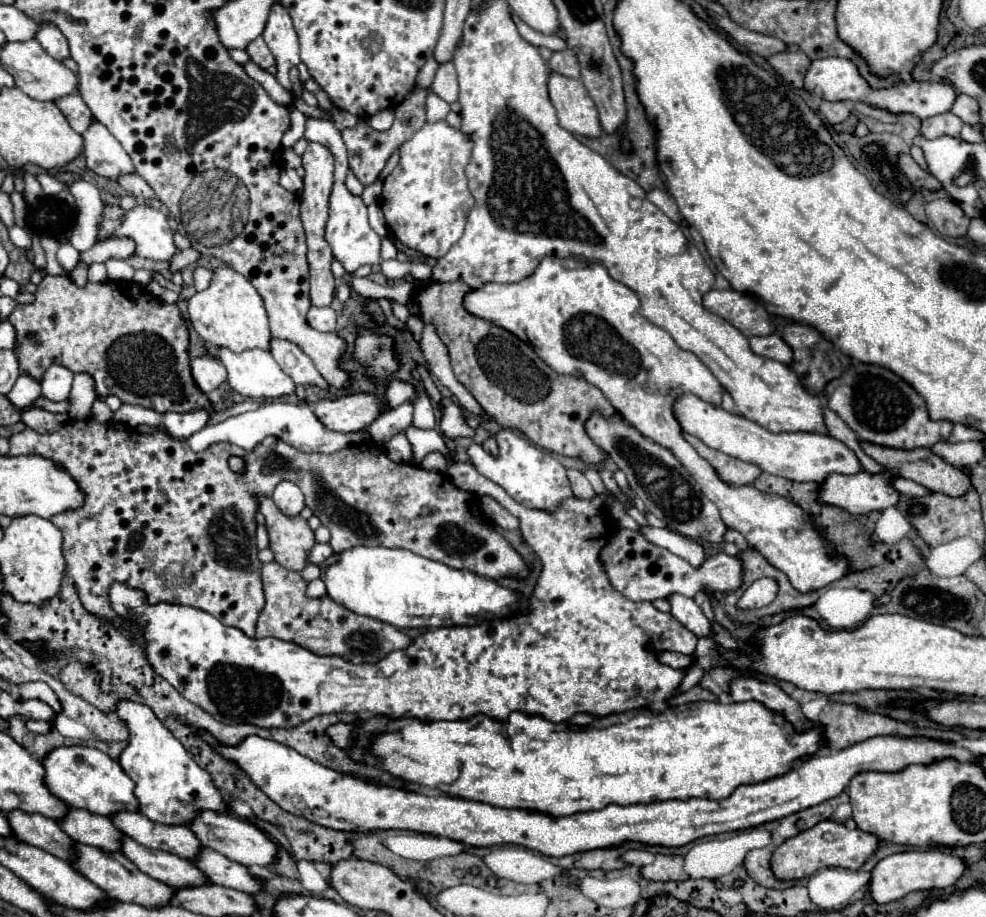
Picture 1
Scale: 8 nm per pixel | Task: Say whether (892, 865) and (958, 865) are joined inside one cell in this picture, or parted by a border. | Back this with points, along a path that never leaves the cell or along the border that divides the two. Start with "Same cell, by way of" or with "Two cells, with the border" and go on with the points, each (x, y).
Same cell, by way of (939, 857)

